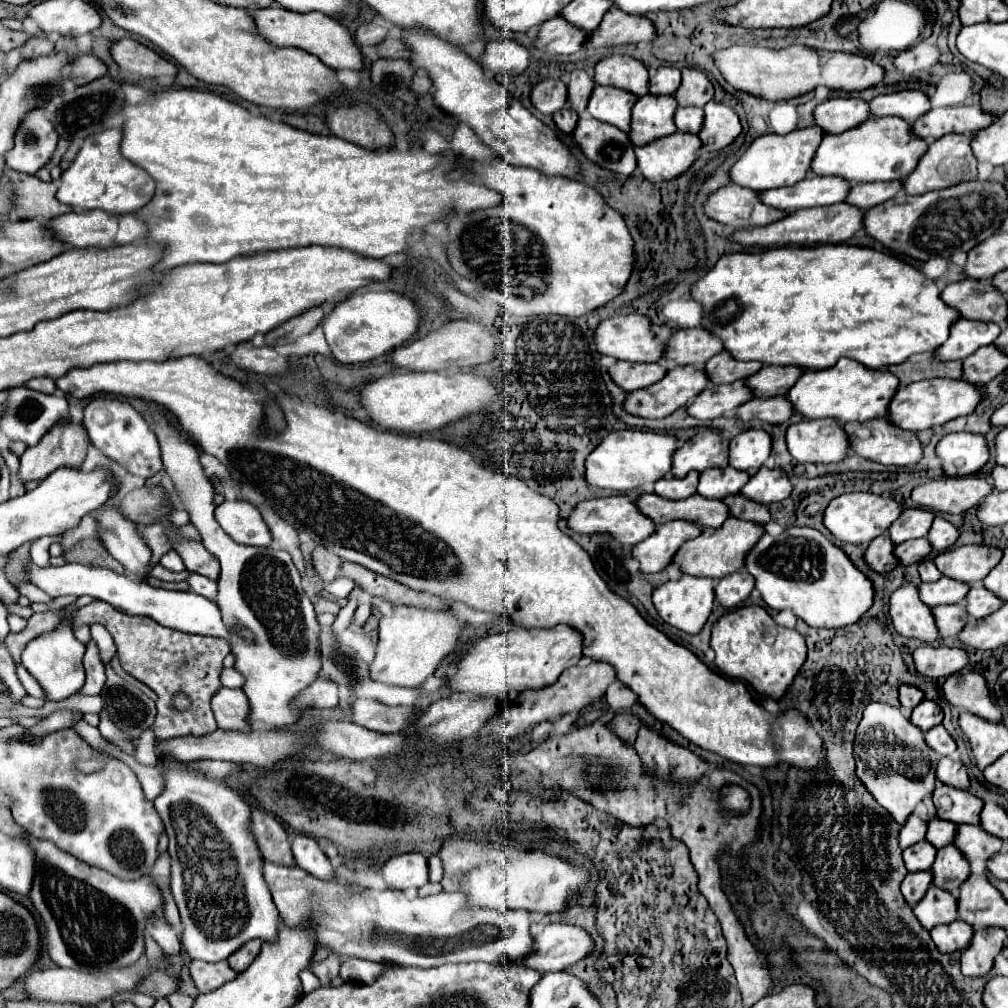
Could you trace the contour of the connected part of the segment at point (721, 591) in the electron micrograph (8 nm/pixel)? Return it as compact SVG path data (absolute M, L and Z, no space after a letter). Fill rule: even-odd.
M739 570L735 576L727 576L727 580L717 582L715 598L723 608L735 610L749 598L753 586L755 586L755 580L751 580L747 572Z

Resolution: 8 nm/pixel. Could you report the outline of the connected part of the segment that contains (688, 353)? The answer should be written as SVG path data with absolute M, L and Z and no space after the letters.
M689 328L689 330L677 330L667 342L661 362L673 360L679 366L695 366L701 368L711 356L719 354L723 350L723 344L711 336L711 332L703 332L703 328Z

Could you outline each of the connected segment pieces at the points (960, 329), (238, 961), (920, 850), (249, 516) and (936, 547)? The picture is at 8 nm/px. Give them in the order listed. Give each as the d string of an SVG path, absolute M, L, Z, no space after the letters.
M957 318L951 324L951 334L947 342L943 342L935 352L933 358L939 362L949 360L963 360L971 356L977 348L993 344L999 336L1001 328L993 322L977 322L967 318Z
M251 940L251 944L245 944L239 952L231 954L227 962L229 962L229 966L231 966L237 974L241 974L243 970L249 968L249 964L255 960L255 956L259 954L259 950L261 950L261 944L259 944L257 940Z
M921 840L919 844L913 844L911 848L903 850L903 862L907 872L919 872L929 870L935 860L935 846L927 844L927 840Z
M233 500L223 502L215 510L215 518L225 530L227 536L231 536L239 544L247 546L271 546L271 532L261 518L261 512L257 506L245 502L245 500Z
M937 516L933 520L933 524L931 524L929 534L927 534L927 540L929 540L931 548L933 548L931 554L939 554L939 552L951 548L957 538L959 538L957 528L953 524L949 524L947 520L943 520L941 516Z

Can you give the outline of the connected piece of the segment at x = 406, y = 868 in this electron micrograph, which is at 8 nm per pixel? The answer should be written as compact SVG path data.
M407 852L389 858L381 874L389 888L393 890L407 890L407 888L421 888L429 882L427 878L427 858L421 852Z

